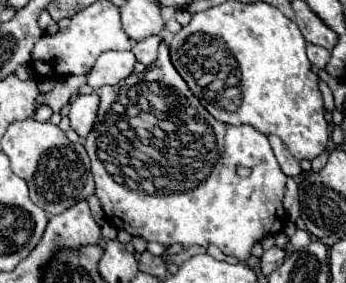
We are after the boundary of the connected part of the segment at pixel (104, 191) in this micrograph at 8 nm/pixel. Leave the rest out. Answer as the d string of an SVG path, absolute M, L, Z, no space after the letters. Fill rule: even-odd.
M162 43L160 49L158 49L158 59L156 63L148 65L144 73L132 73L128 75L126 79L122 79L116 87L102 87L98 91L100 95L100 109L98 109L98 119L92 127L92 131L88 133L86 141L84 141L84 147L90 155L90 161L92 161L92 175L94 175L94 181L96 181L96 197L102 205L102 211L106 213L106 217L110 219L110 223L114 223L116 227L128 231L130 235L134 237L142 237L146 241L158 241L162 245L172 245L172 243L180 243L184 247L190 247L190 245L202 245L202 247L208 247L208 245L216 245L222 249L224 255L234 255L238 257L240 261L246 261L250 257L250 249L256 241L260 241L262 237L266 235L276 235L278 231L284 229L284 223L286 223L286 211L282 207L282 197L284 197L284 183L286 183L286 175L280 171L280 167L276 165L276 157L272 153L272 147L270 147L270 141L266 135L258 133L254 127L250 125L228 125L226 129L226 151L224 151L224 123L222 121L216 121L204 107L202 103L192 95L192 91L188 89L186 81L178 75L178 71L174 69L172 61L170 61L170 51L168 51L168 45ZM168 161L174 161L176 171L172 171L172 181L170 181L170 191L168 191ZM236 165L242 165L242 167L250 167L250 175L246 179L238 177L236 175ZM200 185L204 185L204 193L200 195L200 191L192 191L192 189L200 189Z

